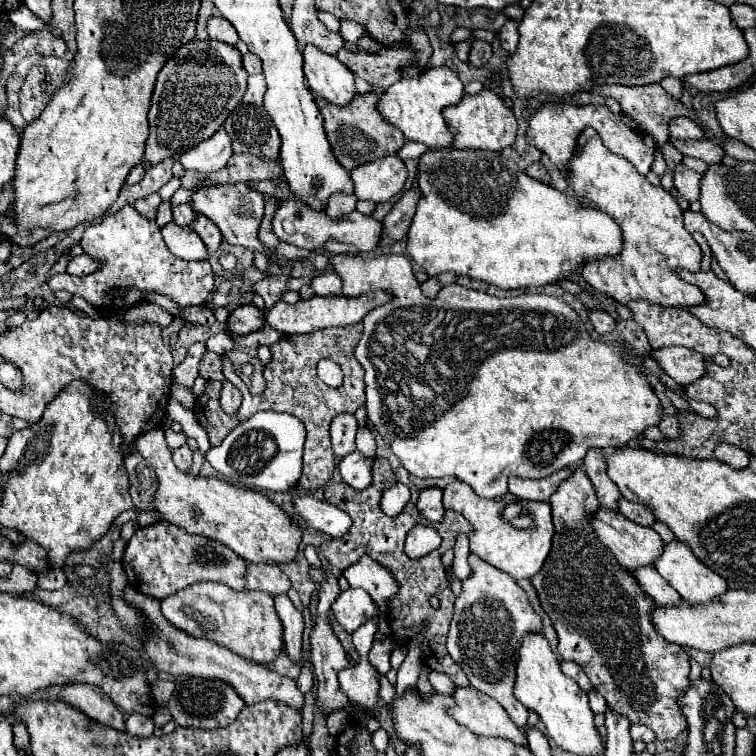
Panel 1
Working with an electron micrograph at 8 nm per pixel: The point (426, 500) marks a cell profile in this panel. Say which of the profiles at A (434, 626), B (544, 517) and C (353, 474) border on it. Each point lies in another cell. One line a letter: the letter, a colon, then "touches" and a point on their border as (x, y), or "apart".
A: touches (427, 518)
B: touches (442, 501)
C: apart

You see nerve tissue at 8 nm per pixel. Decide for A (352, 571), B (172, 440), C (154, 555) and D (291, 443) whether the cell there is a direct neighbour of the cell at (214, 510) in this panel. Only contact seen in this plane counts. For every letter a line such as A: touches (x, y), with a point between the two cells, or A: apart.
A: apart
B: touches (165, 440)
C: touches (206, 536)
D: touches (238, 484)

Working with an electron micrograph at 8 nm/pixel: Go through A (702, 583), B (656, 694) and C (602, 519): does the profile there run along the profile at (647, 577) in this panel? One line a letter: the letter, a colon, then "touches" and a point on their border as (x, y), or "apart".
A: touches (668, 583)
B: touches (644, 589)
C: touches (643, 566)

